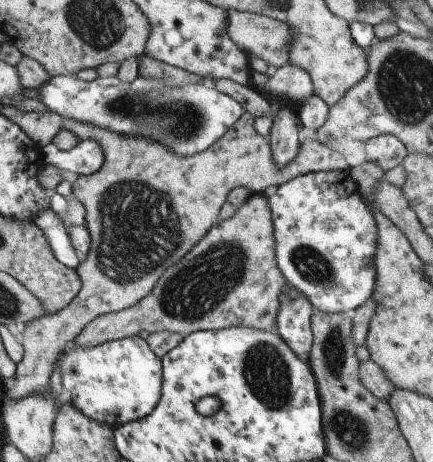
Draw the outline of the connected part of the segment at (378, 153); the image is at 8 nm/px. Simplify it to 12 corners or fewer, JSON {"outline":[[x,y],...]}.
{"outline":[[383,134],[364,142],[365,160],[383,172],[407,154],[399,138]]}

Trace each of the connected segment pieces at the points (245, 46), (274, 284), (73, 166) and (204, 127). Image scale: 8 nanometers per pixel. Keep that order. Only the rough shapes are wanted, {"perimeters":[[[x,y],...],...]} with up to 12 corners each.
{"perimeters":[[[227,13],[227,36],[249,58],[287,63],[293,32],[279,20]],[[251,194],[147,296],[72,346],[138,332],[268,331],[286,280]],[[49,139],[39,147],[45,165],[87,176],[101,168],[93,140],[60,151]],[[49,76],[48,110],[183,158],[243,111],[207,84]]]}

